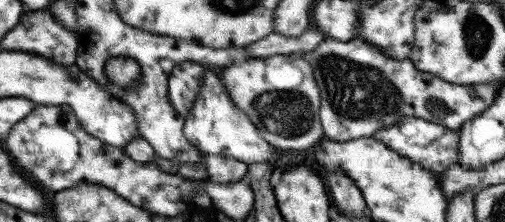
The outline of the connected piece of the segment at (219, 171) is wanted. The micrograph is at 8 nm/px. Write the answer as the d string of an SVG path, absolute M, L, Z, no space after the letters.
M200 153L207 172L207 180L211 183L235 183L245 179L247 164L230 157Z

